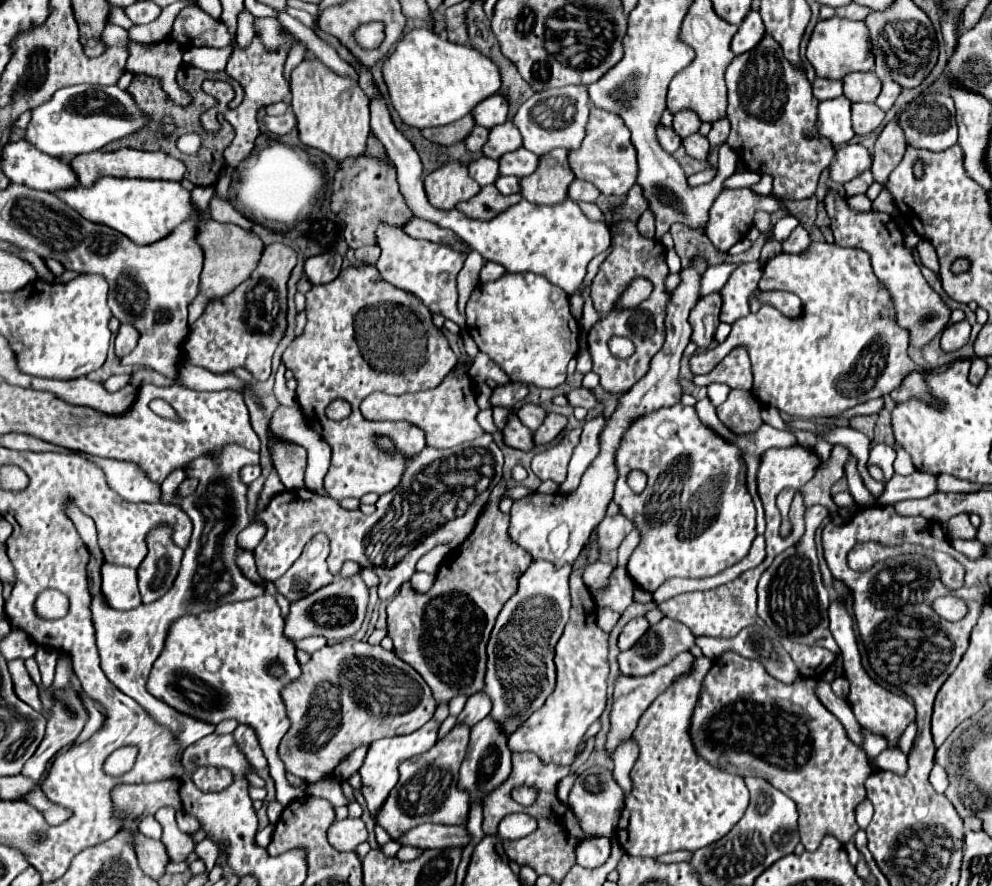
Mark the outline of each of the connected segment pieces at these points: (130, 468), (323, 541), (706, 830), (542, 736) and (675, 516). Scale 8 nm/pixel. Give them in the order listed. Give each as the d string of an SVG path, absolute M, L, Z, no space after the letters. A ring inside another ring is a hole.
M82 455L82 457L101 466L108 486L125 501L131 503L160 501L160 485L152 482L137 464L94 455Z
M318 533L314 541L304 547L296 563L280 579L274 581L278 593L292 603L328 585L334 579L326 567L328 553L330 541L326 539L326 535Z
M704 655L698 657L698 659L694 659L690 673L678 677L678 679L674 681L674 685L670 685L668 691L662 693L662 695L646 709L646 715L640 717L640 723L638 723L638 727L636 727L636 731L634 731L634 739L640 743L640 757L638 757L638 761L636 761L634 767L632 767L632 773L630 773L632 791L630 791L630 795L626 797L626 815L628 815L626 839L624 839L624 823L620 823L620 827L618 827L618 833L622 835L622 837L620 837L620 845L622 845L622 847L626 845L626 853L628 853L628 855L636 855L636 857L660 857L660 855L664 855L664 853L672 853L672 851L678 851L678 849L690 849L690 851L702 849L702 847L706 847L706 845L710 845L710 843L722 839L722 837L742 819L742 815L744 815L744 811L746 811L746 807L748 807L748 789L746 789L746 785L744 785L744 779L742 779L740 775L730 775L730 773L726 773L726 771L720 769L720 767L712 767L710 763L706 763L706 759L702 759L702 757L698 755L698 751L694 751L694 743L690 743L690 713L694 711L694 707L696 707L696 703L698 703L698 699L700 699L700 691L702 691L702 685L704 685L704 677L708 675L710 667L712 667L712 659L706 659Z
M594 531L588 545L588 559L586 565L578 571L572 571L570 575L570 593L572 593L572 611L570 611L570 623L566 625L558 645L556 645L556 687L554 693L546 699L546 703L534 711L518 731L510 735L508 747L510 751L532 751L536 753L544 763L556 763L556 765L572 765L576 759L578 747L584 741L584 735L588 727L602 715L602 711L608 705L608 675L610 675L610 663L608 663L608 633L604 633L596 625L596 613L598 605L594 603L594 597L590 589L582 581L582 573L588 565L596 563L600 557L598 547L598 533Z
M662 407L634 421L618 447L616 467L620 477L616 481L614 501L620 505L620 511L634 521L636 529L642 531L642 543L630 555L626 567L630 579L642 591L654 593L672 577L712 577L744 559L750 551L756 537L756 507L746 487L746 461L734 443L714 435L714 431L698 419L694 407ZM634 469L648 475L648 485L642 493L634 493L626 485L626 475Z

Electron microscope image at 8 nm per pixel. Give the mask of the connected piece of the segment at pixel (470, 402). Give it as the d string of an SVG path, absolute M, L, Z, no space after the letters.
M454 371L448 373L448 377L434 389L426 389L420 393L408 393L408 395L386 395L386 393L374 393L368 395L360 403L360 411L364 419L374 421L408 421L424 431L426 445L446 449L456 447L458 443L472 441L484 433L484 429L478 425L476 415L480 411L476 403L476 389L472 389L472 379L466 375L466 379L454 379Z

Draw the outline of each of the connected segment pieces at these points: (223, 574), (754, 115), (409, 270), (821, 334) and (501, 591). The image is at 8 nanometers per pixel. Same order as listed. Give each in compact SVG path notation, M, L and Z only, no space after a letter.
M234 445L234 479L226 479L226 497L224 497L224 517L222 509L218 509L218 503L208 503L204 499L194 499L194 497L176 497L176 489L182 483L182 479L186 479L184 469L175 469L168 475L164 485L162 485L162 503L172 503L172 505L180 505L188 517L192 519L194 525L194 533L192 533L192 541L188 545L188 549L184 551L184 559L182 559L182 567L180 573L174 581L174 587L160 597L154 603L148 605L140 605L136 609L130 611L118 611L105 605L102 600L101 591L101 566L104 562L103 553L98 547L98 537L96 537L96 525L94 521L84 515L78 507L68 505L66 507L66 517L76 525L78 535L82 537L84 545L88 547L90 559L86 565L86 579L88 579L88 593L92 597L90 601L90 609L92 609L92 621L96 627L96 645L98 645L98 653L100 653L100 661L102 661L102 671L106 673L106 677L128 697L132 697L136 703L140 703L142 707L146 707L146 711L164 727L168 727L174 735L178 735L176 739L180 741L182 747L192 745L194 741L214 733L214 725L210 723L198 723L198 719L190 719L188 715L178 715L178 711L174 711L172 707L168 707L166 703L162 703L160 699L156 699L154 695L150 695L146 691L146 681L152 669L152 663L158 659L162 647L164 647L164 639L168 633L168 627L174 619L188 615L188 613L202 613L202 611L210 611L214 607L220 607L224 603L234 603L234 601L242 601L242 599L252 599L264 593L262 585L250 583L244 575L234 573L238 569L234 569L236 565L236 535L246 529L252 521L250 513L248 513L248 499L246 499L246 491L248 487L240 481L240 469L244 465L254 465L258 463L258 453L250 451L250 449L242 449L240 445Z
M766 35L766 39L762 39L754 51L734 57L734 61L726 69L726 87L728 87L728 121L732 125L726 143L744 161L742 165L758 175L770 175L774 179L772 195L794 201L810 199L816 193L820 173L832 163L836 149L830 143L830 139L822 137L816 129L820 101L814 99L812 85L806 79L806 75L802 75L802 71L792 67L786 61L780 45L770 35Z
M392 225L378 227L378 245L382 249L382 255L376 263L376 269L380 271L384 281L392 283L398 289L418 295L432 313L440 313L446 319L452 319L462 329L466 327L466 317L460 315L458 311L458 289L456 289L456 277L464 265L466 253L458 253L448 245L414 239L406 235L402 229Z
M812 243L806 253L790 255L780 253L764 265L764 275L758 289L764 291L792 291L800 297L804 313L800 319L784 317L776 307L764 305L758 313L750 313L744 319L732 323L732 331L724 343L696 353L690 359L690 371L694 375L710 373L734 347L746 345L752 361L752 395L766 407L776 407L794 417L832 417L872 397L884 397L898 389L904 377L912 371L922 375L934 375L946 371L951 363L924 369L908 357L908 331L898 327L896 311L884 285L872 273L870 257L862 249L844 249L836 243Z
M502 479L490 493L488 505L476 521L476 531L450 551L428 593L416 593L410 583L404 583L386 609L394 653L402 655L426 679L438 703L456 695L470 697L484 687L486 645L498 611L516 593L520 575L532 563L532 555L516 547L508 535L510 517L498 509L504 493L506 481Z

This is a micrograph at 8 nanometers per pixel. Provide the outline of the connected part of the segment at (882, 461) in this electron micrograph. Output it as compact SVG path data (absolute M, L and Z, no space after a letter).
M878 443L878 445L872 447L868 463L874 463L874 465L882 467L884 477L886 477L886 481L888 481L888 479L894 475L894 469L892 469L894 459L896 459L896 451L894 451L894 447L890 447L890 445L886 445L886 443Z

